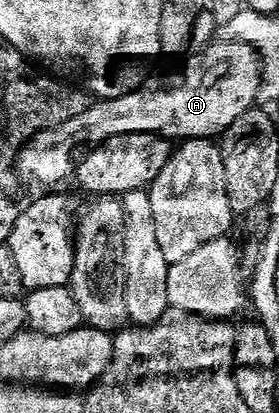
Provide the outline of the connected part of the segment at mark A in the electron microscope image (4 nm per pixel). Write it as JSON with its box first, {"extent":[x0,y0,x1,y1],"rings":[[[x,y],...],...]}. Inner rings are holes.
{"extent":[18,40,263,188],"rings":[[[215,40],[172,78],[148,81],[138,90],[120,98],[100,99],[85,112],[55,129],[39,133],[19,154],[18,175],[29,182],[51,188],[75,170],[73,152],[87,145],[103,145],[117,136],[155,134],[175,142],[190,139],[216,139],[259,102],[263,64],[259,53],[244,42]]]}

